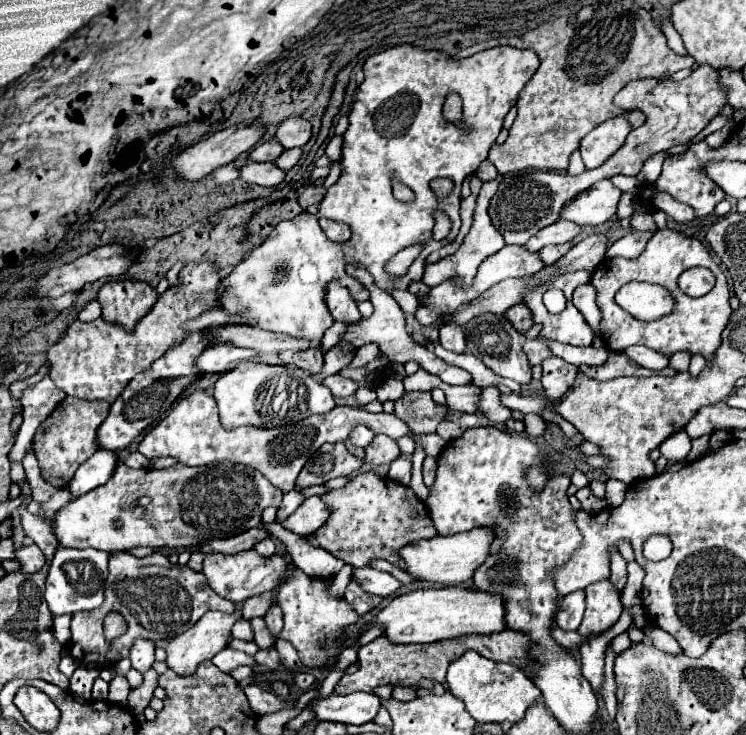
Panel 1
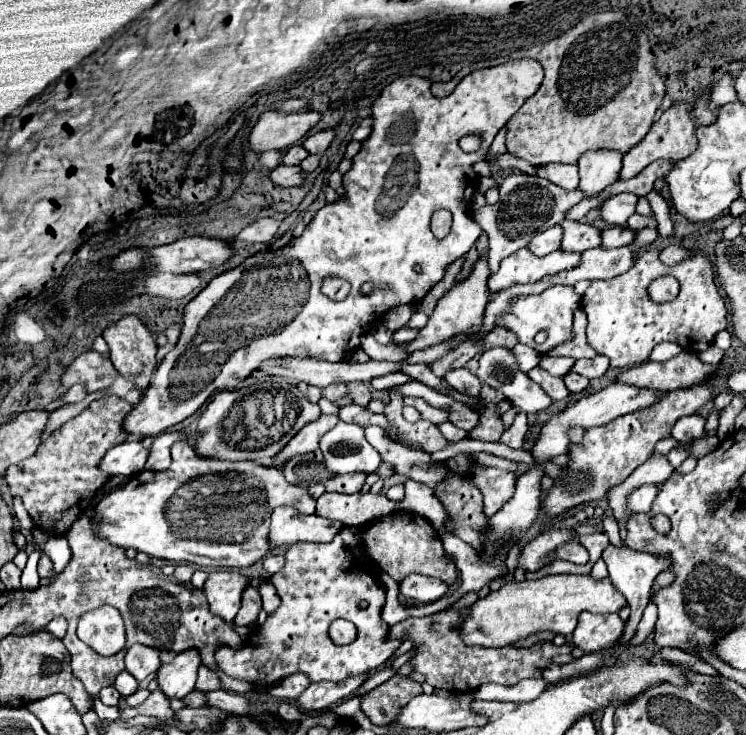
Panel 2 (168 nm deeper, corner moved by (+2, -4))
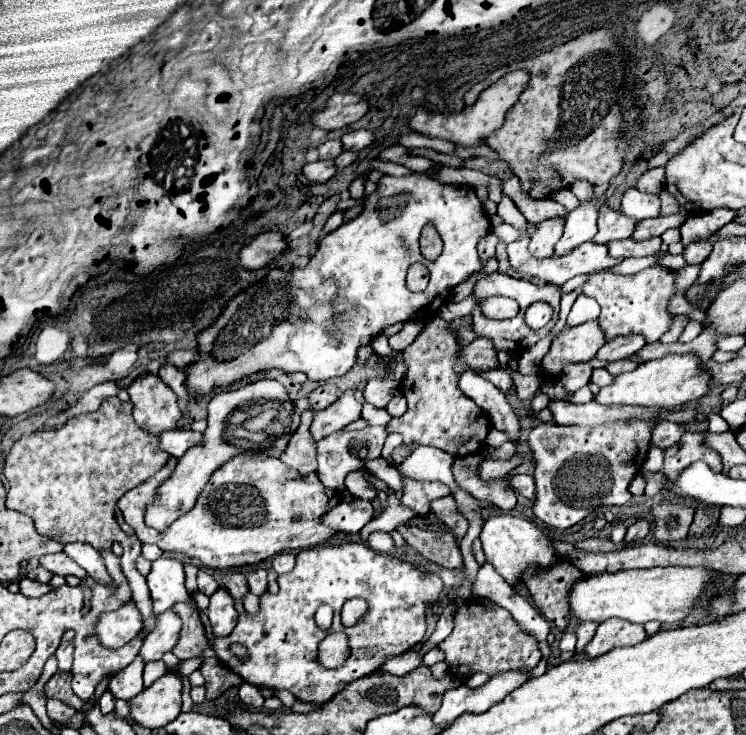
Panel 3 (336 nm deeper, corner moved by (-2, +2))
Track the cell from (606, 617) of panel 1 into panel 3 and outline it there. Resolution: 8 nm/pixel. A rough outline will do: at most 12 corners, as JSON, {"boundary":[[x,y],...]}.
{"boundary":[[627,620],[599,624],[585,654],[597,658],[617,646],[647,638]]}

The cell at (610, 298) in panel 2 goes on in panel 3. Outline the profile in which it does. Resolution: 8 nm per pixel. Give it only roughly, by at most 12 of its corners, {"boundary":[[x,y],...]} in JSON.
{"boundary":[[675,270],[599,272],[583,294],[601,306],[605,342],[657,342],[675,318]]}

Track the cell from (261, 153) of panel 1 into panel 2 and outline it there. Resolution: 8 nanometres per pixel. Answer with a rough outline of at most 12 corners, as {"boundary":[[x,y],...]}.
{"boundary":[[301,144],[283,156],[283,164],[301,164],[309,156]]}

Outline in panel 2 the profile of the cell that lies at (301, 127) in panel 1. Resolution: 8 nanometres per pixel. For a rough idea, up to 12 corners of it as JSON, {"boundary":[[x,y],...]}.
{"boundary":[[333,130],[317,132],[303,142],[311,154],[329,150],[335,134]]}

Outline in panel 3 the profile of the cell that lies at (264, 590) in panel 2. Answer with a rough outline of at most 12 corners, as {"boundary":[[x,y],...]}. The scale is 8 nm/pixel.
{"boundary":[[265,568],[249,574],[249,588],[261,596],[269,586]]}

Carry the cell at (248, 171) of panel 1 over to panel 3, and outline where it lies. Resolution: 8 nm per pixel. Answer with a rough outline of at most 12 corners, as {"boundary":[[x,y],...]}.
{"boundary":[[319,160],[303,166],[303,176],[327,182],[335,174],[333,162]]}

